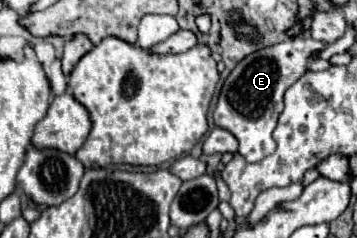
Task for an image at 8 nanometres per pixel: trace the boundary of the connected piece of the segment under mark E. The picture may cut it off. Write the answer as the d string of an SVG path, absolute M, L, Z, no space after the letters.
M294 38L274 46L266 46L246 56L226 78L216 110L214 122L220 128L230 130L240 142L238 154L248 162L258 162L262 156L274 152L276 144L272 132L276 128L278 116L284 108L284 92L308 70L308 60L312 54L318 54L326 48L326 44L314 38Z

